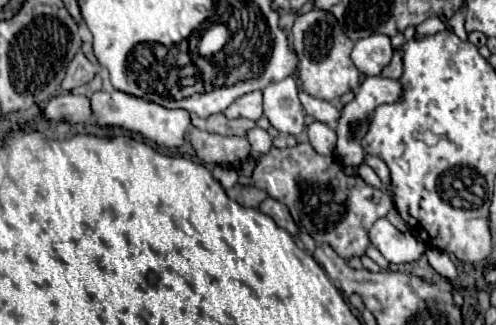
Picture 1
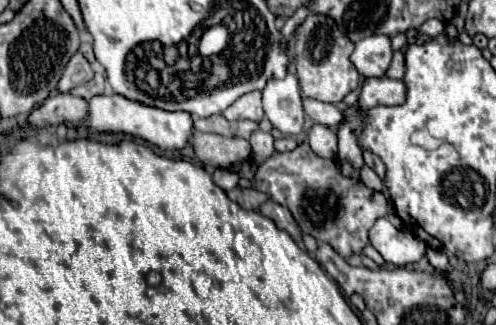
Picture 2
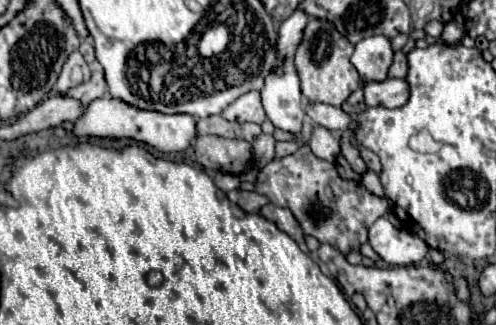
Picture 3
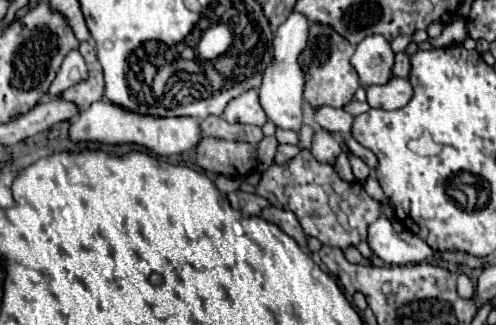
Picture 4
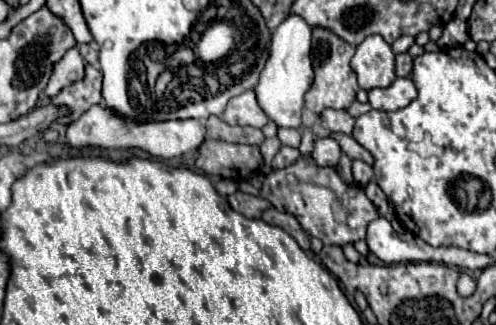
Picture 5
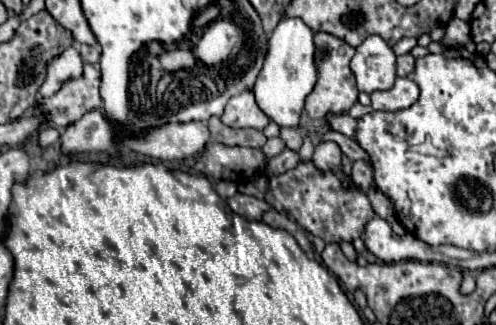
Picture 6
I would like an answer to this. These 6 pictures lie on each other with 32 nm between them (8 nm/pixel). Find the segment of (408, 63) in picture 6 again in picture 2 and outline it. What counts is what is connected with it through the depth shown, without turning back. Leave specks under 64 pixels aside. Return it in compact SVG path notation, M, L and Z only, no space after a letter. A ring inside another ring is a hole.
M394 52L392 64L386 70L386 76L388 78L402 78L404 76L404 54L402 52Z

